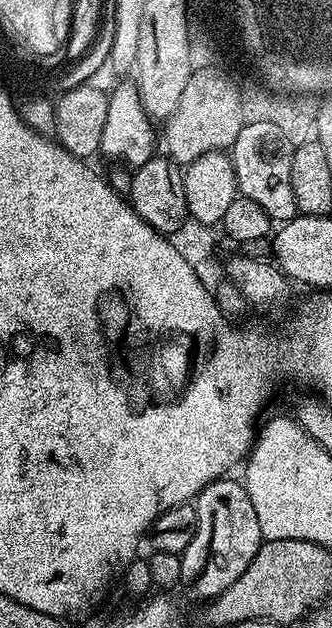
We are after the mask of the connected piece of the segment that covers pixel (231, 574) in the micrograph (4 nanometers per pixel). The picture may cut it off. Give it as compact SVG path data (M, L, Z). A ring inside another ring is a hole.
M223 476L215 480L212 484L208 484L204 487L203 490L198 494L196 499L196 509L198 512L198 519L196 520L196 536L192 536L192 544L188 544L188 548L184 553L181 555L182 560L182 579L183 583L187 583L190 585L190 590L192 593L195 594L198 598L204 598L203 600L211 600L216 598L218 594L224 592L226 588L230 584L236 582L239 579L240 574L244 572L246 568L248 568L248 564L251 564L252 558L256 556L257 550L261 548L263 544L263 538L260 534L260 525L259 521L257 520L257 514L254 508L252 508L252 503L249 500L248 492L246 491L243 483L241 481L236 480L233 482L233 477L230 476Z

